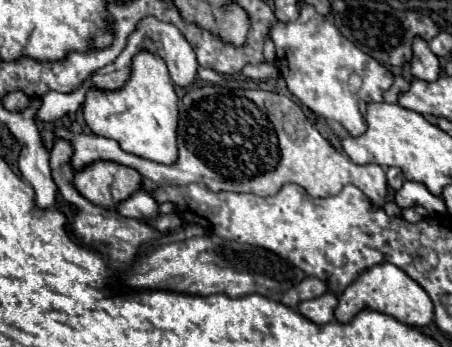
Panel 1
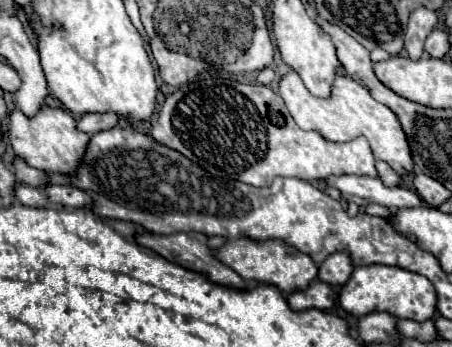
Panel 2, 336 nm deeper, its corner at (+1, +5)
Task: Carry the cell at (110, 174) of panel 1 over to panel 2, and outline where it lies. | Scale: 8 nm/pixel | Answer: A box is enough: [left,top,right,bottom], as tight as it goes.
[9,105,89,175]

